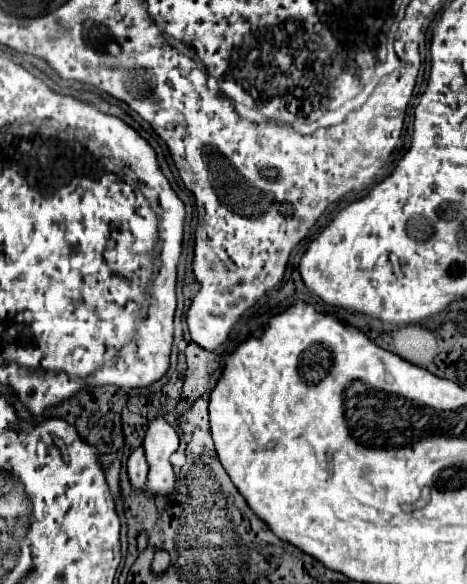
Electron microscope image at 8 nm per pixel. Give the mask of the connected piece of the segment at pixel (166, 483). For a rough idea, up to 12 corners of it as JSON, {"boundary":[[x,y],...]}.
{"boundary":[[163,417],[147,423],[143,447],[149,463],[147,491],[171,495],[169,457],[177,431]]}

